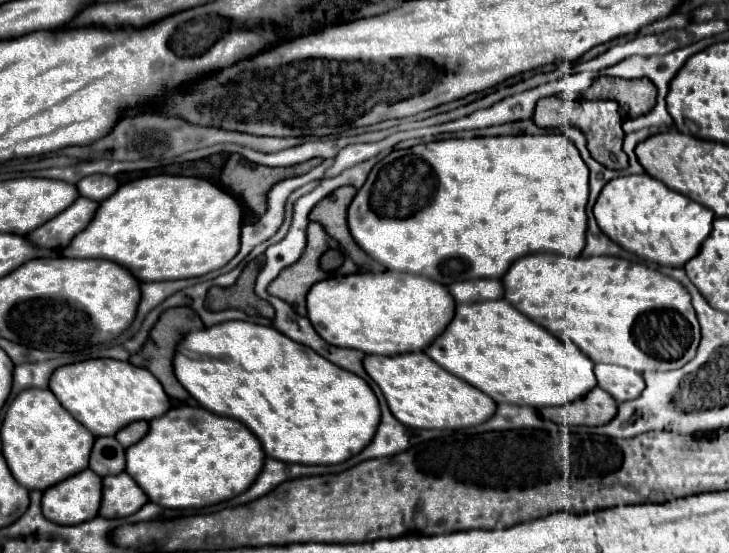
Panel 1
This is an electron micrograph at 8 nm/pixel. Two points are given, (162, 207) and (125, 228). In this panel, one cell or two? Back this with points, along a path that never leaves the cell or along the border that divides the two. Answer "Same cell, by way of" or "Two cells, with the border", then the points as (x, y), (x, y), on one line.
Same cell, by way of (151, 215)

